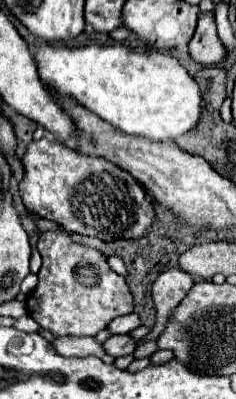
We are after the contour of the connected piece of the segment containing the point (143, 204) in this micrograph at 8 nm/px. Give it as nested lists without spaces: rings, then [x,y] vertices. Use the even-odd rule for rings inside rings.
[[[48,138],[34,140],[26,154],[22,156],[22,164],[26,174],[20,182],[20,196],[28,210],[38,212],[46,220],[54,220],[64,226],[68,232],[78,232],[86,236],[96,236],[102,242],[112,240],[132,240],[148,234],[148,226],[152,226],[152,198],[146,190],[122,168],[114,166],[104,158],[90,158],[76,154],[72,148],[66,148],[62,142],[52,142]]]

